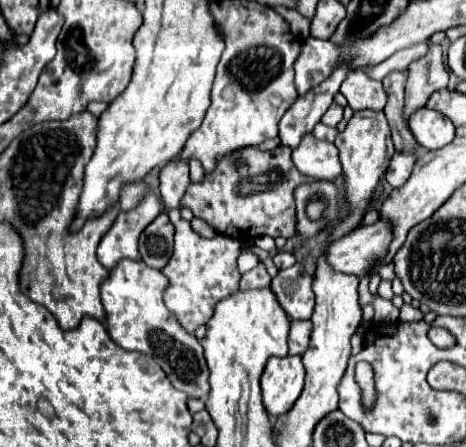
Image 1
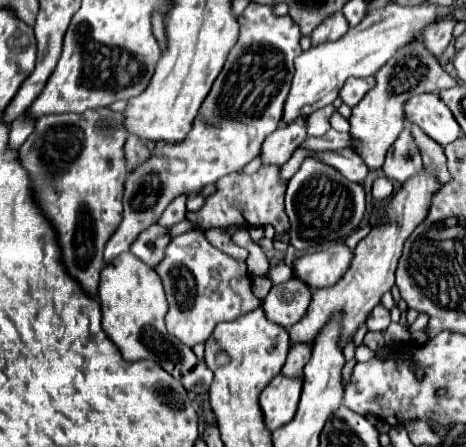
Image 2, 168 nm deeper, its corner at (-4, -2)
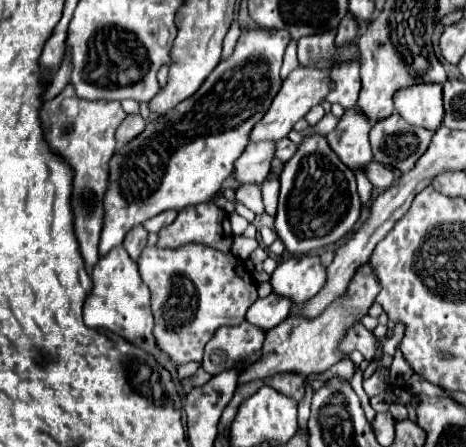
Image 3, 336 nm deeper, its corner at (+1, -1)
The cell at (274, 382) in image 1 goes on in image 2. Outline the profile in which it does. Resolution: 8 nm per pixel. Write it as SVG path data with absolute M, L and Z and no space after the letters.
M276 375L272 383L264 387L264 391L260 393L260 409L264 415L264 423L268 425L268 431L280 429L292 421L292 415L296 415L300 399L300 389L300 379L284 375Z

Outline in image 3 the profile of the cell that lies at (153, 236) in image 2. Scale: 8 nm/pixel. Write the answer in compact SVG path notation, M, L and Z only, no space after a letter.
M135 226L135 228L129 230L129 234L125 236L123 246L125 246L125 250L129 252L129 256L131 256L133 260L139 260L143 248L147 246L147 230L145 230L143 226Z

